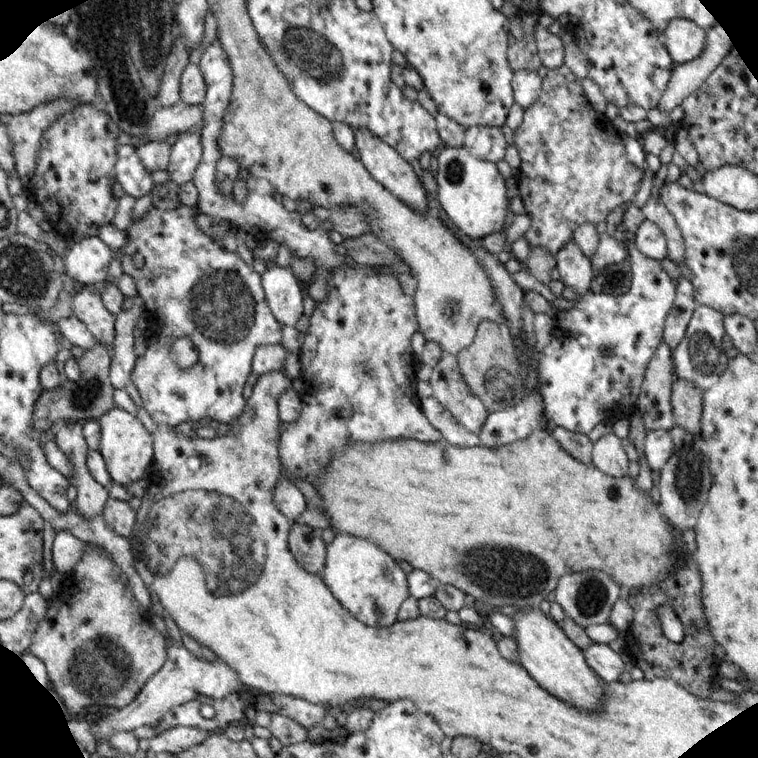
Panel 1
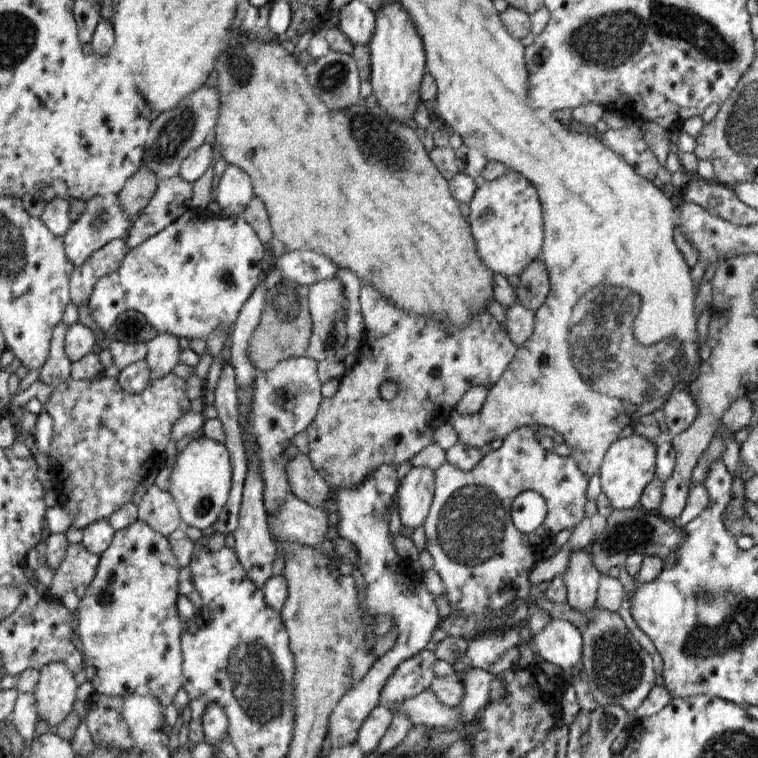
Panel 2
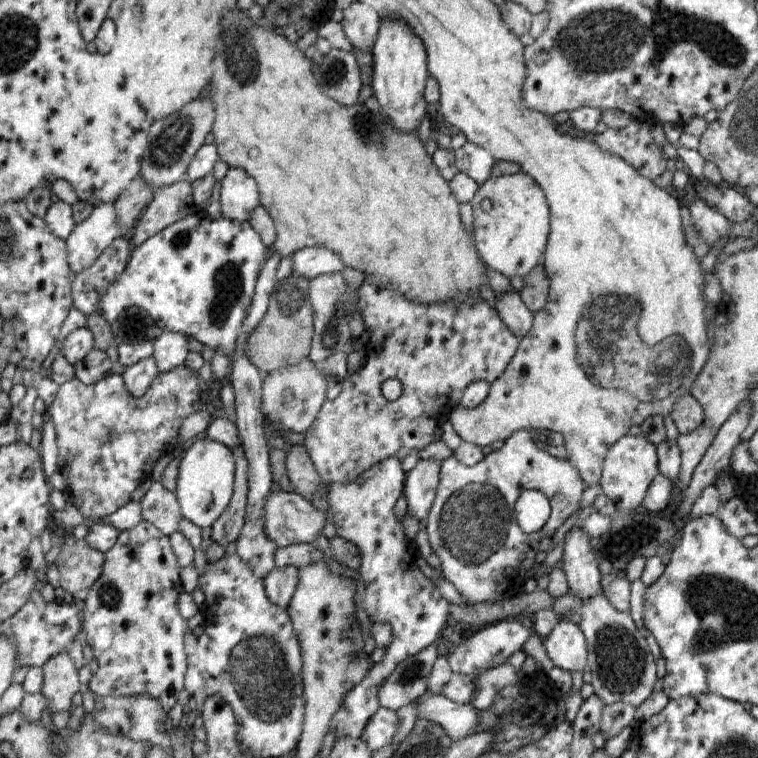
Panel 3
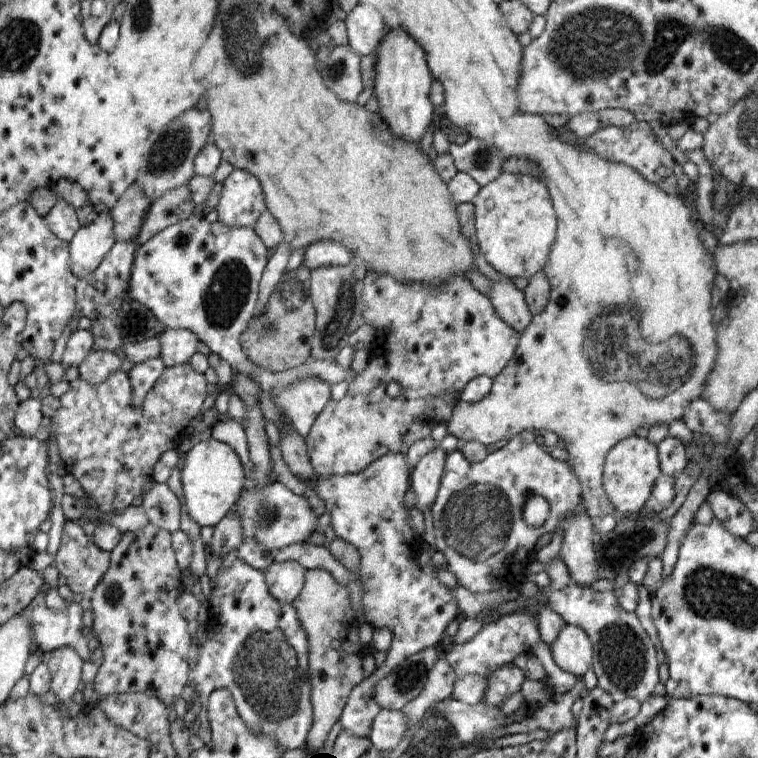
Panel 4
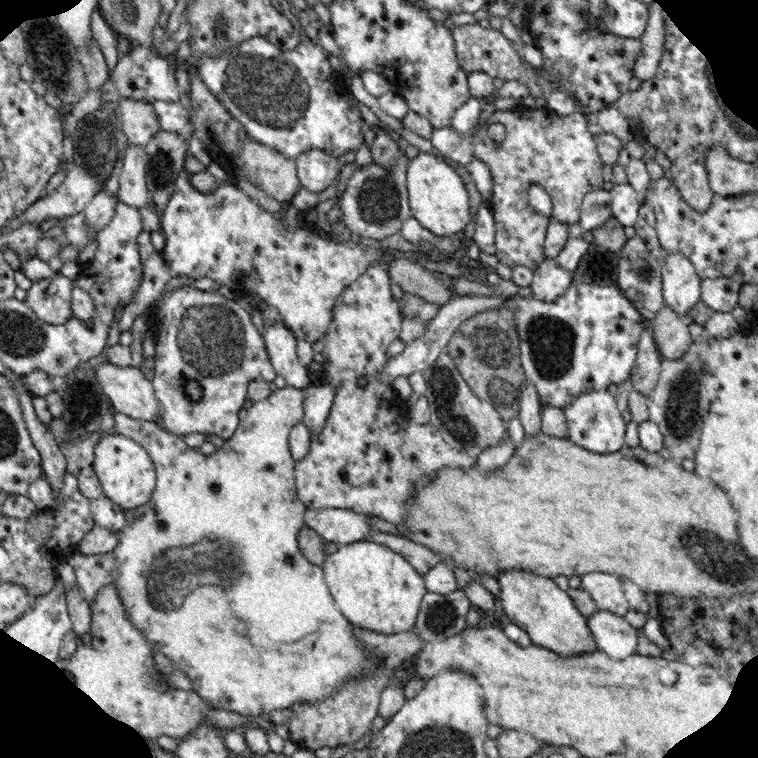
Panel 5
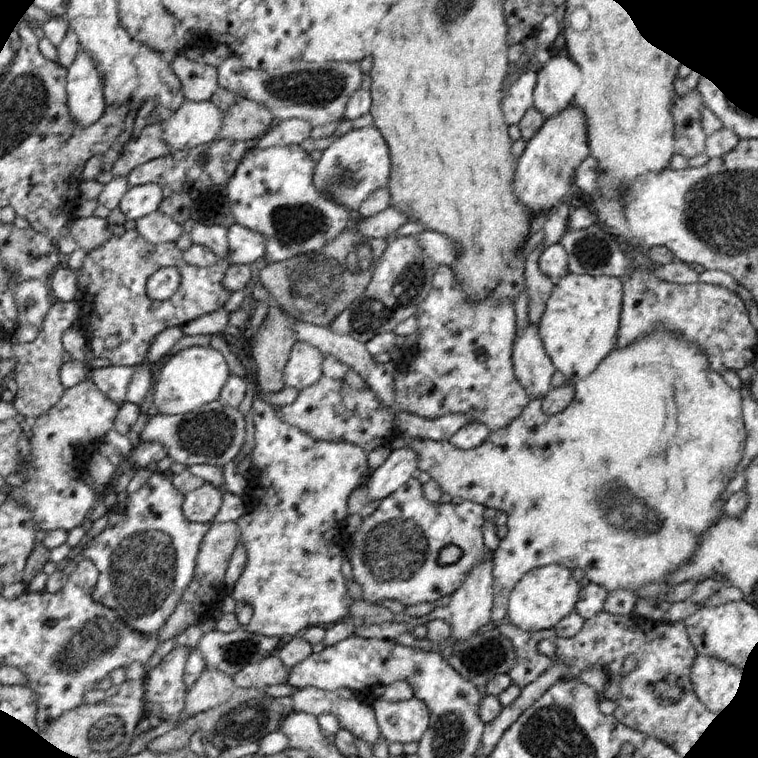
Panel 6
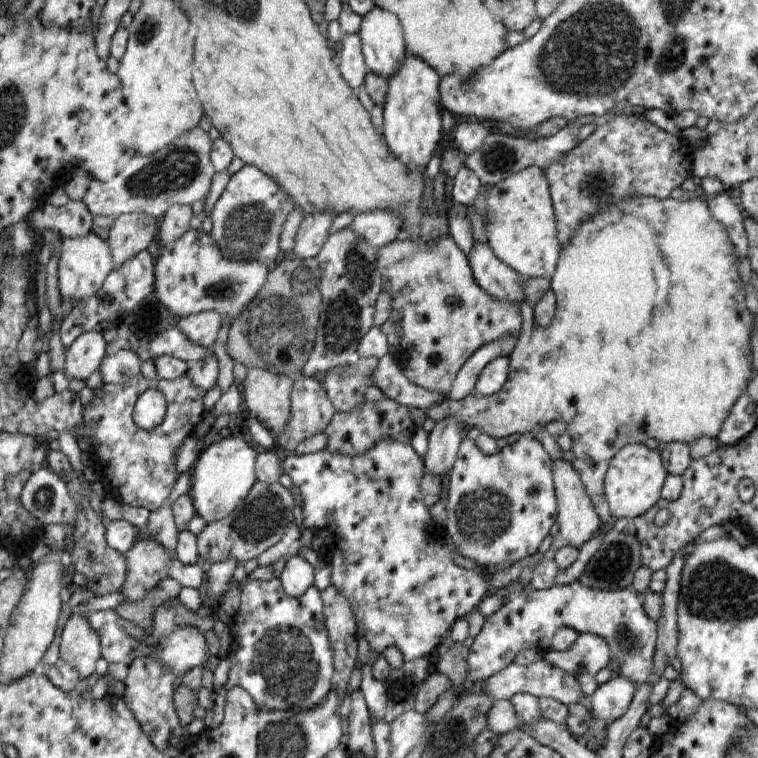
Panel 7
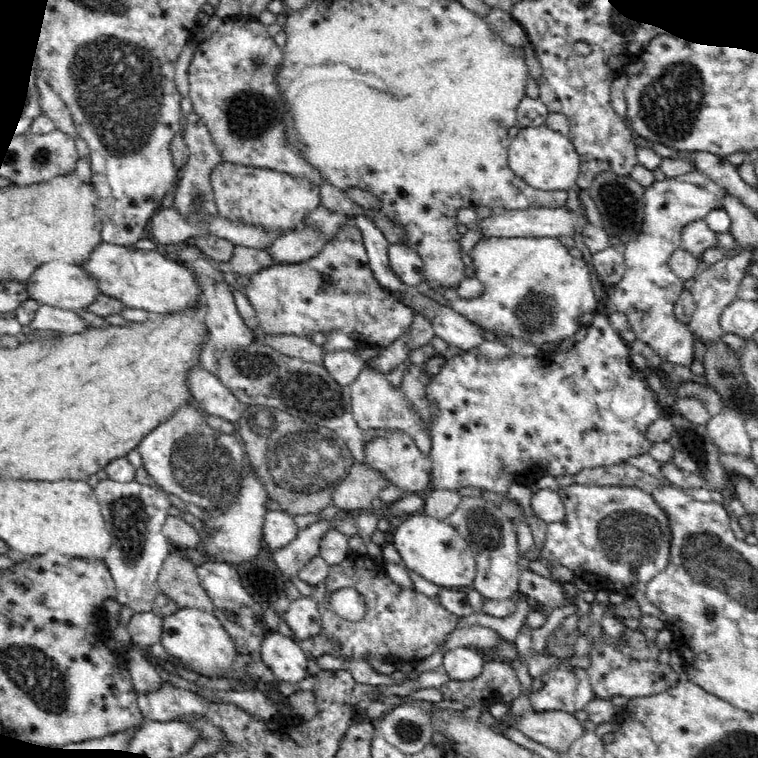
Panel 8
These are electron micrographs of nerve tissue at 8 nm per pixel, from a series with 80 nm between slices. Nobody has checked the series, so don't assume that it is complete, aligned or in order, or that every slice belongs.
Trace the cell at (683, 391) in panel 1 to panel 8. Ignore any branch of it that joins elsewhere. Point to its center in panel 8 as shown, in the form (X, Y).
(178, 579)

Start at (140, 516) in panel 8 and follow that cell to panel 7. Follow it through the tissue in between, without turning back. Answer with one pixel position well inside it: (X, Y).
(181, 173)

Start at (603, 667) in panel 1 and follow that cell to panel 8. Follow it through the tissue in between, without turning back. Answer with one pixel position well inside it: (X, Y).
(65, 285)

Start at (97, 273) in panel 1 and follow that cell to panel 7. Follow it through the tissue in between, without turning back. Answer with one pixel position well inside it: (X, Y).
(590, 654)

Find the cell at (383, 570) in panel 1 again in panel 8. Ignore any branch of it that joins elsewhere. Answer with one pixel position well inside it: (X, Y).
(262, 196)

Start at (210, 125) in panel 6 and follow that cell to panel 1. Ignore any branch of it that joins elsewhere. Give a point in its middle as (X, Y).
(698, 357)

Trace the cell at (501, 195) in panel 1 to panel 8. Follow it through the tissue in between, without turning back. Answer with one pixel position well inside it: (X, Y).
(431, 547)

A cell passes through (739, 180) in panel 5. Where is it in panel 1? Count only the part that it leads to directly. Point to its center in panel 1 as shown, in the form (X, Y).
(733, 185)

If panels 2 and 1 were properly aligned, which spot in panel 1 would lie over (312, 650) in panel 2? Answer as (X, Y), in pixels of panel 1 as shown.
(281, 117)

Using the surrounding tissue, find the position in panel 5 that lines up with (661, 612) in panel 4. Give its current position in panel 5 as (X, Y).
(13, 387)

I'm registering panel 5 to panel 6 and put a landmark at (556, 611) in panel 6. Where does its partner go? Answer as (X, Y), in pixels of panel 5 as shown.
(104, 479)

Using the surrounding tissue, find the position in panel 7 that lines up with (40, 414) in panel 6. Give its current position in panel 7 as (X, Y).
(109, 587)

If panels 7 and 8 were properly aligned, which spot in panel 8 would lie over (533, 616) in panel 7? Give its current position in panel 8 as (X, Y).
(647, 291)

